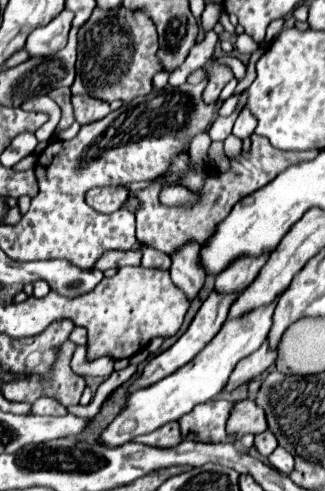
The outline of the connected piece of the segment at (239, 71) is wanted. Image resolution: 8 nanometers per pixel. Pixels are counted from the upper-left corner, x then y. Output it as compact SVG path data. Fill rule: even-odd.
M223 56L217 59L217 62L220 64L226 64L231 67L235 78L238 80L242 79L246 74L246 65L243 64L239 59L232 59L236 57Z

